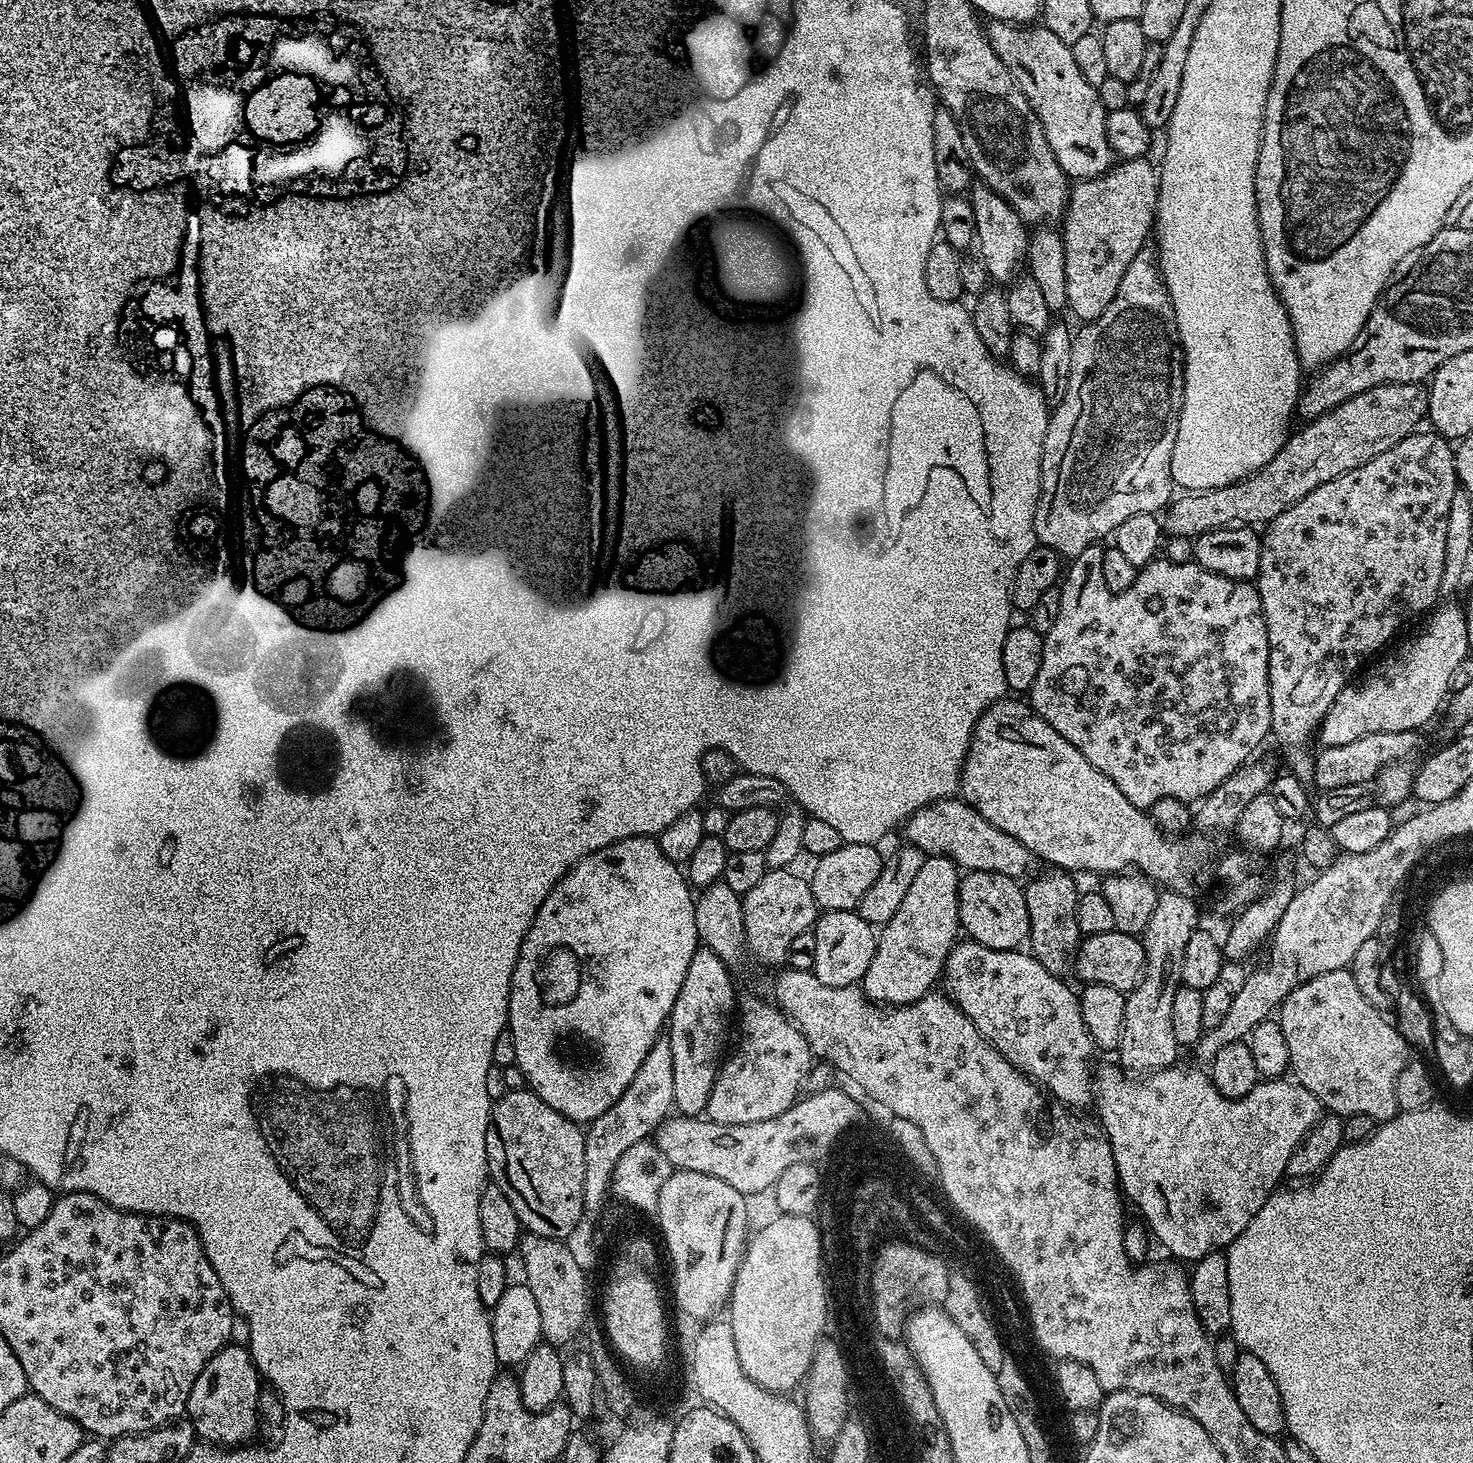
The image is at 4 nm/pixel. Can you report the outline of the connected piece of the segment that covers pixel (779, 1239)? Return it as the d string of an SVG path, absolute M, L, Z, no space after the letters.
M777 1215L777 1220L772 1220L760 1233L753 1235L744 1249L744 1260L740 1264L738 1274L734 1278L734 1286L730 1297L730 1323L734 1330L734 1350L738 1354L738 1362L742 1364L742 1370L757 1384L768 1392L779 1392L781 1394L791 1393L791 1388L799 1389L807 1376L816 1345L820 1343L823 1333L819 1330L823 1319L823 1293L821 1292L819 1269L817 1267L817 1249L820 1247L820 1230L815 1219L806 1216Z

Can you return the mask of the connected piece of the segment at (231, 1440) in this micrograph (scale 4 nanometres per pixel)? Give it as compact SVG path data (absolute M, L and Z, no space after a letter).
M229 1343L206 1366L202 1374L194 1378L194 1386L188 1395L186 1416L191 1431L212 1446L240 1446L256 1432L256 1403L260 1400L261 1377L252 1363L247 1347Z

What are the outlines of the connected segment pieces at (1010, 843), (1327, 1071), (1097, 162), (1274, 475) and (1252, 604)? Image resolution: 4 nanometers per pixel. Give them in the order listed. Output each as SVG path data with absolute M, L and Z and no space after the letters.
M962 798L939 800L920 808L904 821L903 832L903 839L922 850L925 856L945 856L961 870L997 872L1017 878L1027 877L1033 871L1032 852L1026 850L1026 846L1022 846L1018 838L1010 838L1006 830L998 830L998 826L986 822L986 818L982 818L982 814L978 814L978 810L974 810Z
M1348 968L1330 970L1321 976L1299 984L1284 999L1278 1012L1282 1034L1286 1034L1286 1046L1290 1049L1290 1068L1296 1083L1306 1086L1314 1098L1329 1113L1341 1118L1356 1114L1368 1114L1378 1122L1393 1120L1398 1107L1395 1086L1402 1068L1410 1059L1410 1047L1403 1040L1397 1025L1385 1013L1379 1012L1358 990L1354 974Z
M992 20L986 31L994 54L1002 58L1002 66L1010 70L1034 114L1038 114L1042 130L1046 130L1046 142L1050 142L1050 150L1054 150L1054 158L1058 158L1064 175L1073 181L1100 176L1112 167L1114 153L1106 134L1108 113L1098 98L1097 88L1082 78L1082 70L1074 63L1071 44L1062 42L1049 28L1032 27L1036 26Z
M1423 383L1383 384L1374 386L1374 390L1354 394L1354 398L1334 406L1334 410L1322 414L1316 420L1307 421L1303 425L1305 428L1300 428L1297 432L1295 429L1282 446L1282 450L1278 450L1278 454L1274 454L1274 458L1270 458L1270 462L1266 462L1266 466L1262 466L1253 476L1214 490L1181 491L1166 508L1167 535L1195 538L1215 528L1266 526L1271 520L1278 518L1282 510L1290 510L1294 502L1302 502L1302 498L1306 498L1310 490L1318 490L1318 486L1338 478L1338 474L1346 474L1346 470L1354 470L1362 466L1362 462L1370 462L1370 458L1390 450L1390 446L1402 442L1402 438L1411 436L1421 427L1420 419L1423 421L1427 415L1428 390Z
M1091 544L1090 546L1086 546L1086 550L1082 550L1082 554L1071 557L1069 564L1072 565L1070 565L1069 568L1067 565L1066 571L1063 573L1062 583L1059 585L1062 607L1058 609L1058 619L1054 621L1052 629L1049 630L1049 632L1043 633L1042 666L1038 669L1038 678L1034 678L1034 686L1030 693L1030 707L1032 711L1038 713L1046 723L1054 726L1054 730L1058 730L1058 734L1062 734L1062 738L1066 738L1066 742L1070 742L1070 746L1074 746L1074 750L1079 750L1082 758L1086 758L1086 762L1090 762L1090 766L1098 766L1098 770L1102 770L1102 774L1106 774L1106 778L1114 781L1118 786L1118 790L1122 790L1122 794L1126 794L1126 798L1130 798L1130 802L1134 802L1136 808L1151 810L1162 798L1178 798L1179 800L1187 800L1189 802L1199 802L1212 793L1218 786L1222 786L1222 782L1226 782L1226 778L1234 775L1241 766L1249 763L1249 761L1255 757L1252 755L1255 754L1256 747L1258 747L1264 739L1269 739L1272 730L1272 719L1270 718L1270 678L1268 677L1270 646L1268 645L1266 618L1262 614L1260 595L1258 594L1255 583L1247 580L1231 580L1220 572L1206 570L1195 562L1174 564L1167 558L1157 558L1153 560L1152 563L1147 564L1145 568L1139 569L1134 578L1134 586L1130 586L1130 590L1126 590L1125 592L1112 592L1106 586L1106 578L1102 578L1103 557L1104 548L1101 547L1100 544Z

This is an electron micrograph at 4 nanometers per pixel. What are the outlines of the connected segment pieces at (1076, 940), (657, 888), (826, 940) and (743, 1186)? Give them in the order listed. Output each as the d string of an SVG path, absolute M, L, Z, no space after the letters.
M1062 868L1044 871L1048 872L1042 873L1041 876L1033 875L1027 881L1029 884L1023 885L1026 912L1030 914L1027 943L1032 944L1031 954L1050 974L1064 978L1067 977L1067 972L1073 971L1076 952L1080 949L1082 933L1076 911L1082 892L1081 889L1076 889L1077 877L1073 873Z
M631 836L625 840L614 842L605 848L599 848L582 858L566 875L559 880L550 890L546 902L538 910L538 914L532 919L530 930L520 947L520 953L516 959L516 969L512 975L510 986L510 998L508 999L508 1026L507 1031L514 1038L514 1050L516 1051L515 1067L520 1068L524 1075L527 1087L546 1106L550 1106L567 1118L575 1120L581 1126L587 1126L596 1120L634 1082L634 1074L638 1074L638 1066L646 1062L646 1054L656 1041L661 1039L662 1029L667 1025L671 1008L682 987L682 980L689 969L690 960L694 957L698 947L698 930L694 926L694 910L696 901L693 889L690 887L681 865L670 862L660 849L659 839L651 836Z
M856 910L824 912L814 925L814 933L817 946L810 970L818 978L818 982L826 982L826 986L859 985L866 970L870 970L870 962L874 958L878 936L873 925L867 924Z
M821 1087L813 1096L805 1095L797 1099L778 1118L766 1118L766 1122L746 1122L746 1126L726 1126L700 1116L669 1115L668 1119L656 1129L654 1142L662 1154L672 1163L673 1169L682 1172L710 1174L710 1178L718 1178L726 1182L726 1186L734 1186L746 1198L753 1198L759 1192L773 1187L778 1177L787 1168L801 1162L811 1161L812 1156L824 1152L856 1119L860 1116L860 1108L840 1088Z

